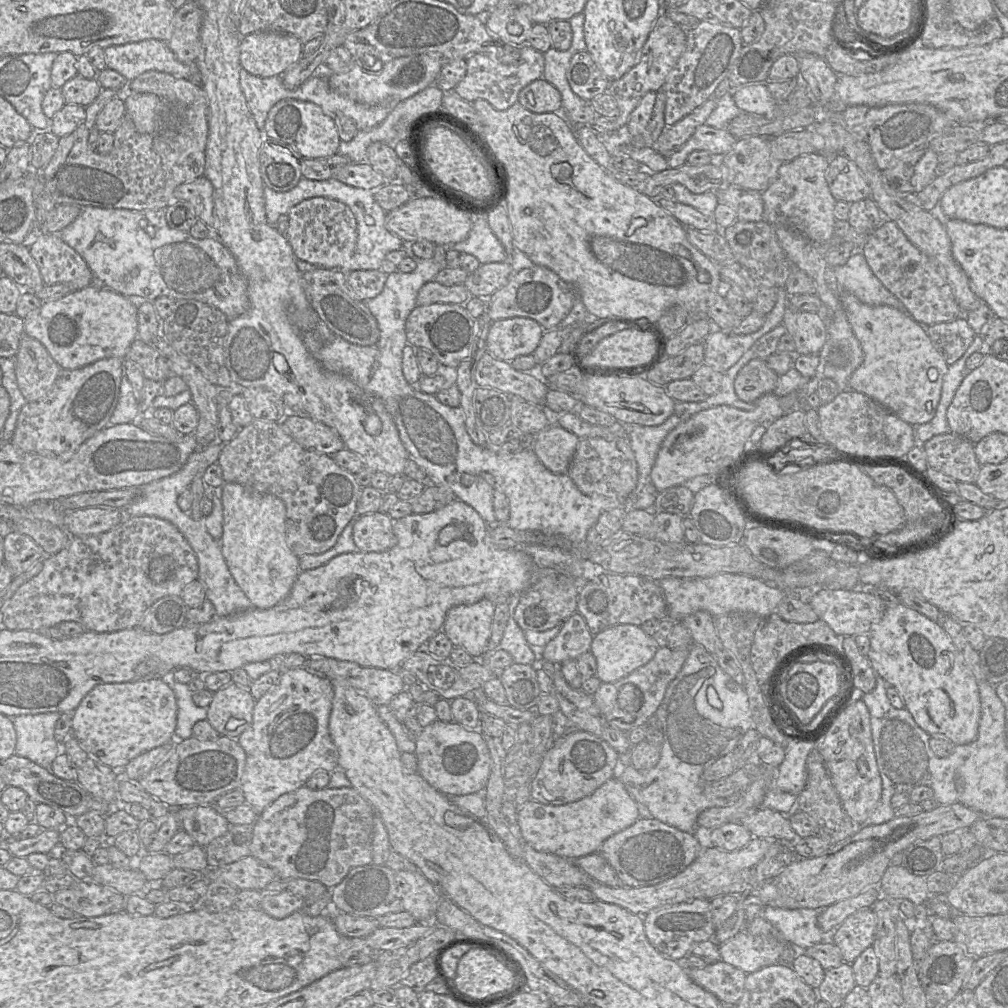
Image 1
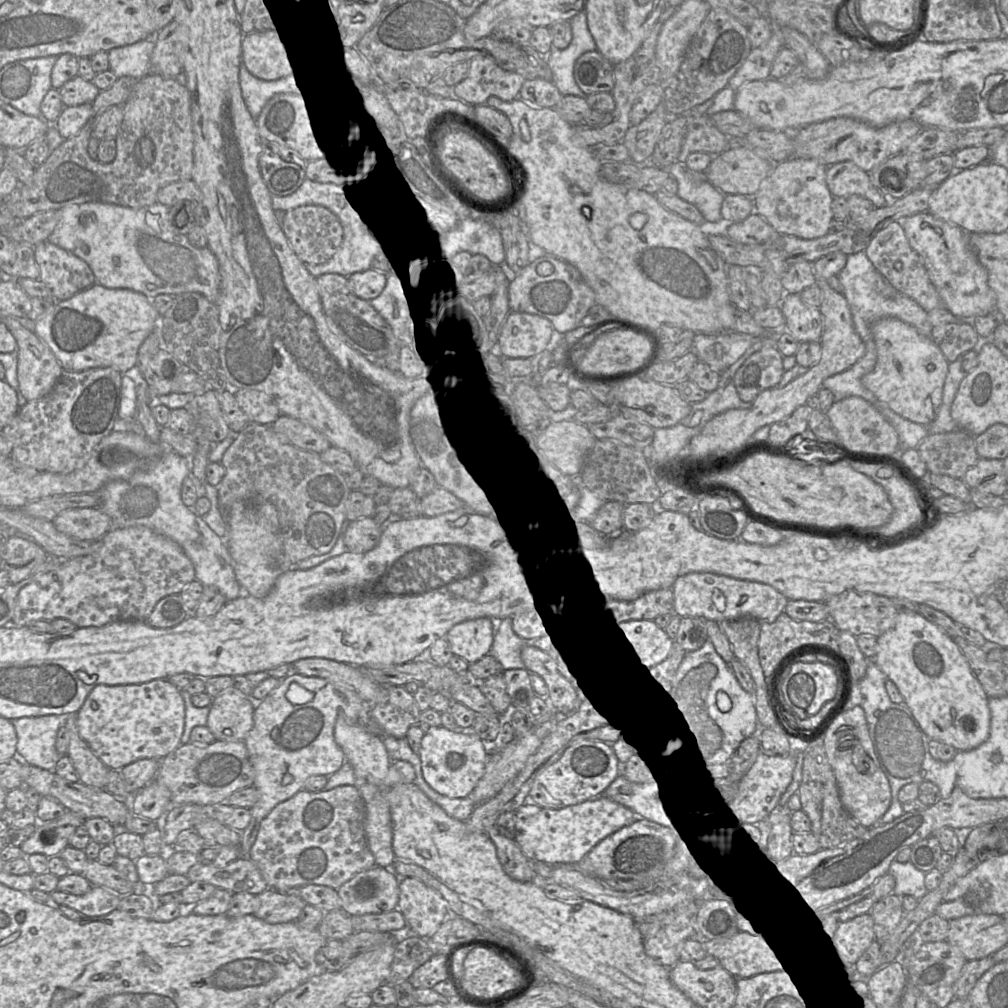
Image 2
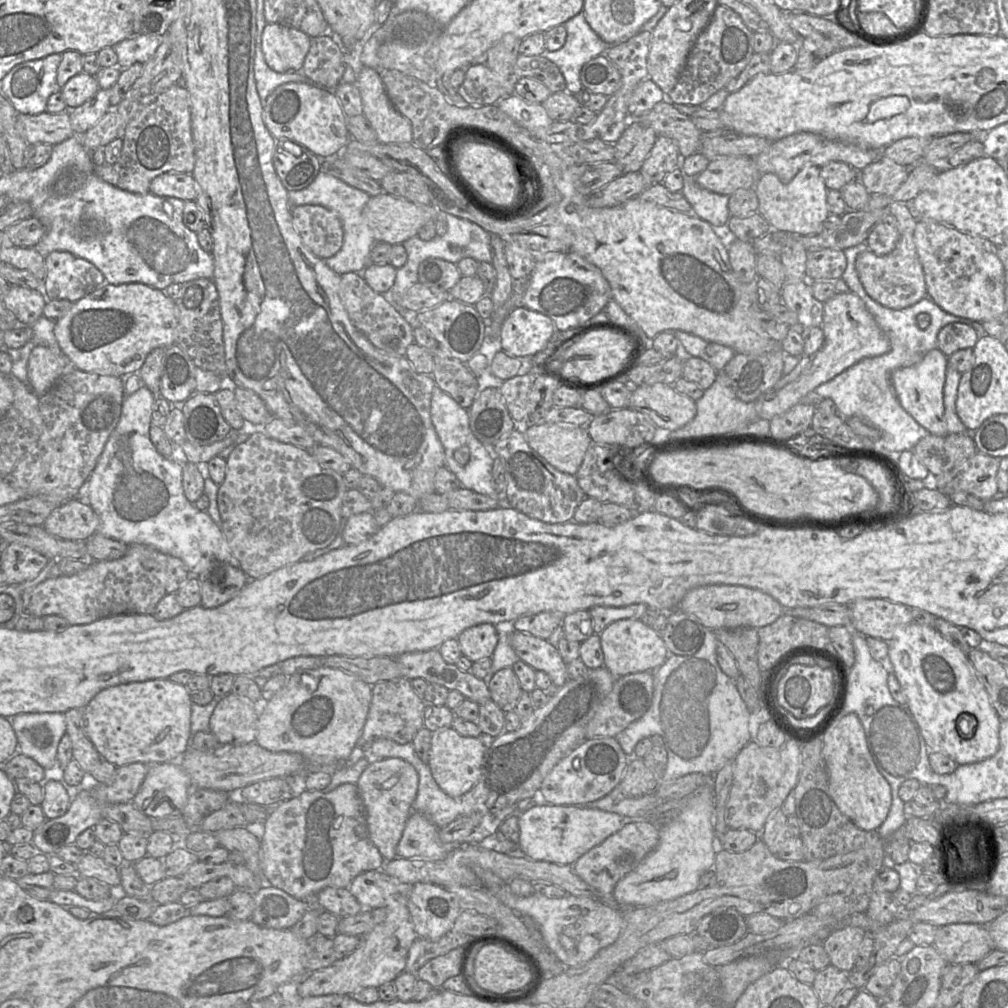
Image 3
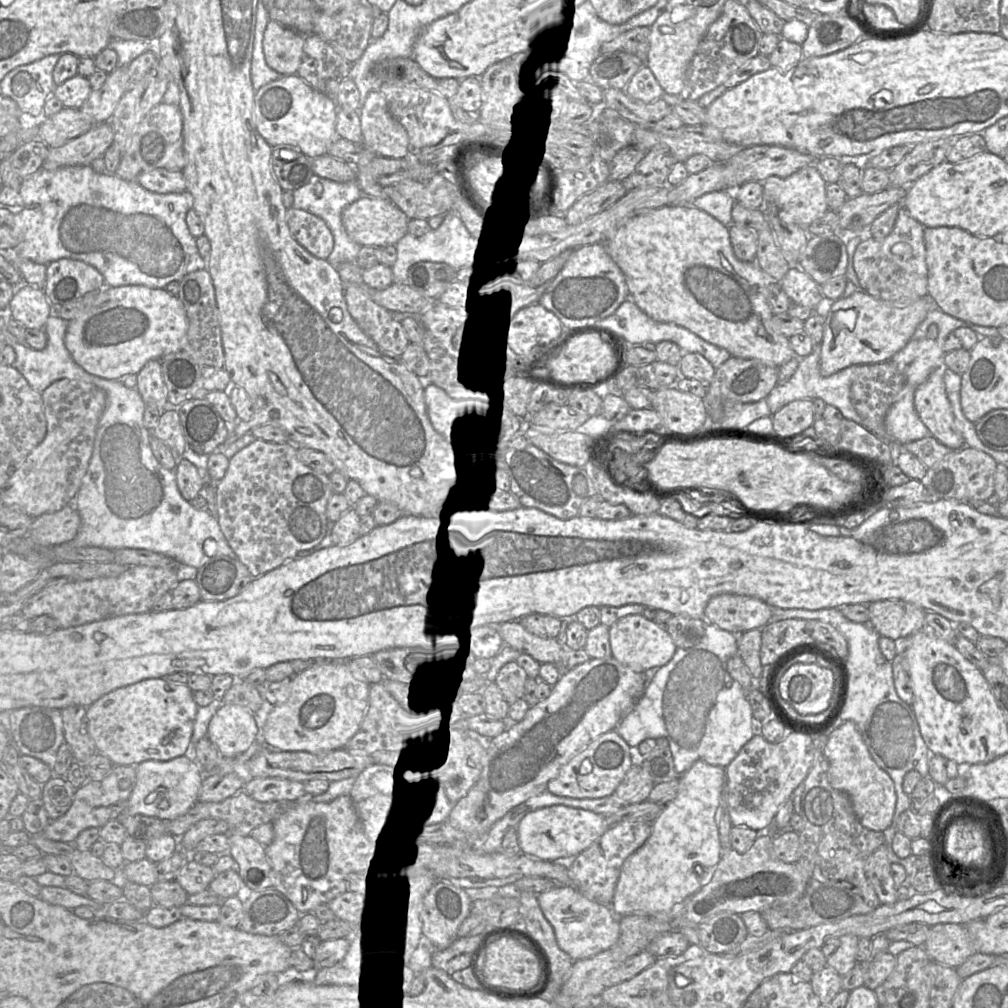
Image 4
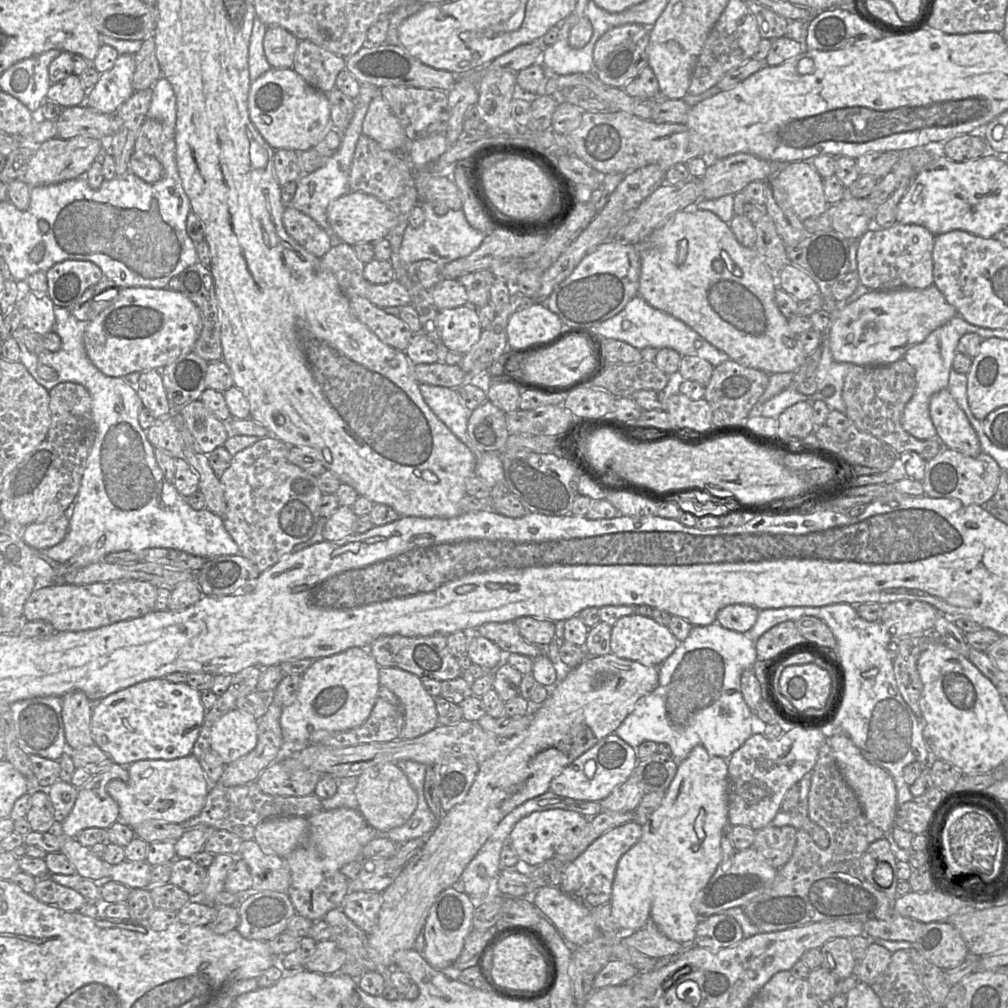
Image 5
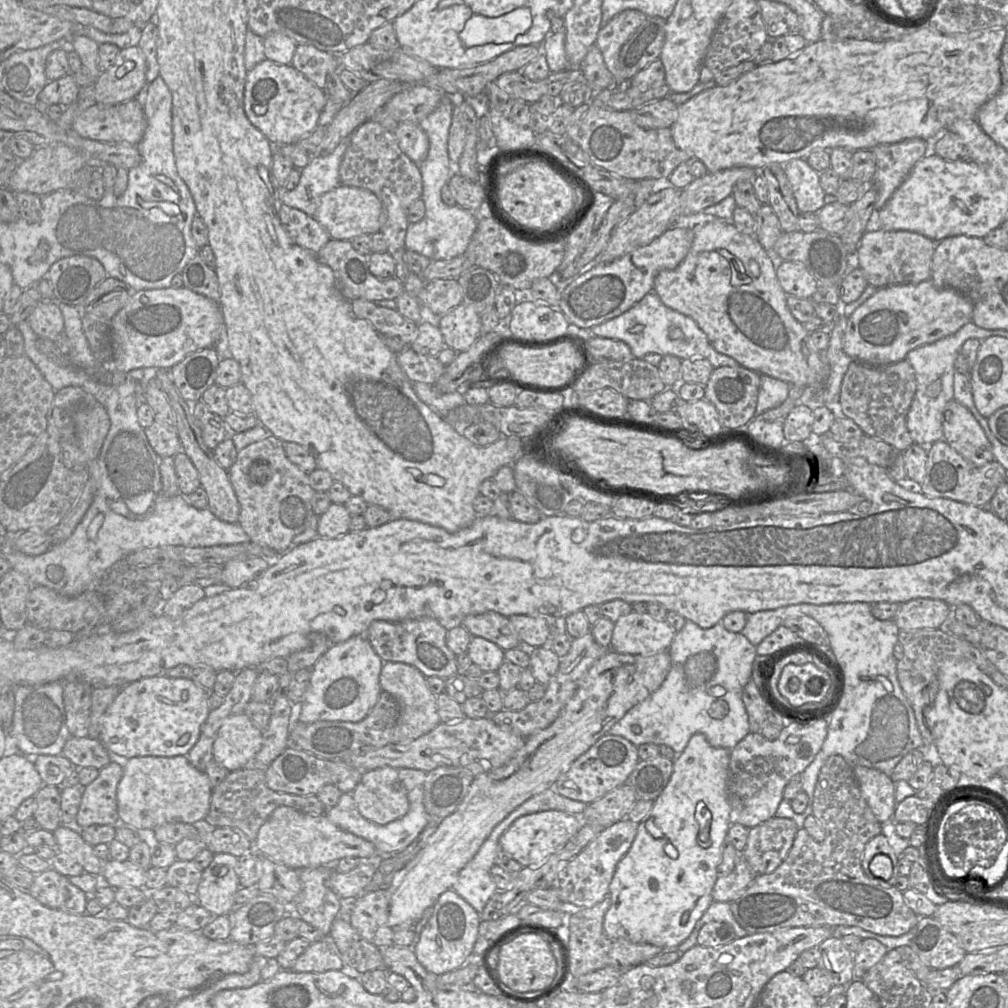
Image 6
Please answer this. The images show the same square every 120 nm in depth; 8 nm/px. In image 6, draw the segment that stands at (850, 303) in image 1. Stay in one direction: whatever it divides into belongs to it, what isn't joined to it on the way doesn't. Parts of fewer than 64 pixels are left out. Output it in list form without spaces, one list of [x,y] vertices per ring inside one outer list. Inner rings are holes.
[[[955,399],[945,407],[943,432],[943,439],[975,466],[981,467],[995,459],[983,428],[971,411]]]

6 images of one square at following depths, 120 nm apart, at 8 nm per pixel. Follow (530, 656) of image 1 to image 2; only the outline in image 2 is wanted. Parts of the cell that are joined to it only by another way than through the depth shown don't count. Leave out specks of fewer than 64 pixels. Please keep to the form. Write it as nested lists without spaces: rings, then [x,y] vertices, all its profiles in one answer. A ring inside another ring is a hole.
[[[511,618],[497,621],[496,633],[490,654],[502,665],[502,669],[525,669],[521,650],[525,641],[513,630]]]

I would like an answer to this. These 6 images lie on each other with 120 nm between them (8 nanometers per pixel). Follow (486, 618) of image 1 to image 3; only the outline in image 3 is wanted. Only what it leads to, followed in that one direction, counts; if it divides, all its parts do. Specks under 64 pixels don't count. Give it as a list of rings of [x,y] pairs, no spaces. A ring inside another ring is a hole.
[[[480,624],[464,630],[457,638],[462,655],[473,663],[491,658],[499,640],[492,624]]]

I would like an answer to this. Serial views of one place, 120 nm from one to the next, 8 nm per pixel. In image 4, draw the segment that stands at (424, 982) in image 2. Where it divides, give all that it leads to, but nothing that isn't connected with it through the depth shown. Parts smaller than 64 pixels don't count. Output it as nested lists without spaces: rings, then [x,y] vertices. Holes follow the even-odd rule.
[[[477,936],[456,938],[446,949],[432,954],[431,966],[451,976],[454,972],[471,966],[473,955],[484,937]]]

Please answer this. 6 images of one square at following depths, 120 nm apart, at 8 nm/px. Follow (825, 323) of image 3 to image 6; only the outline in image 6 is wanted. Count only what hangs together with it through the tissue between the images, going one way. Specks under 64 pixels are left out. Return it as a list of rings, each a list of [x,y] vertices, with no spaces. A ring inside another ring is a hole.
[[[931,279],[918,284],[896,284],[877,290],[847,319],[843,350],[853,360],[889,365],[904,360],[917,347],[956,333],[971,321],[973,304],[951,288],[937,288]]]

